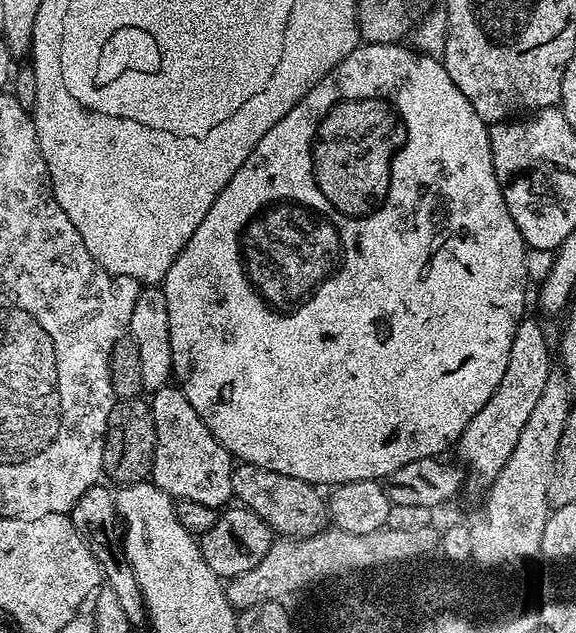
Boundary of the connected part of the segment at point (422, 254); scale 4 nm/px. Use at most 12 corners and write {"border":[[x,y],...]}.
{"border":[[363,43],[161,284],[236,460],[454,448],[529,287],[488,124]]}

